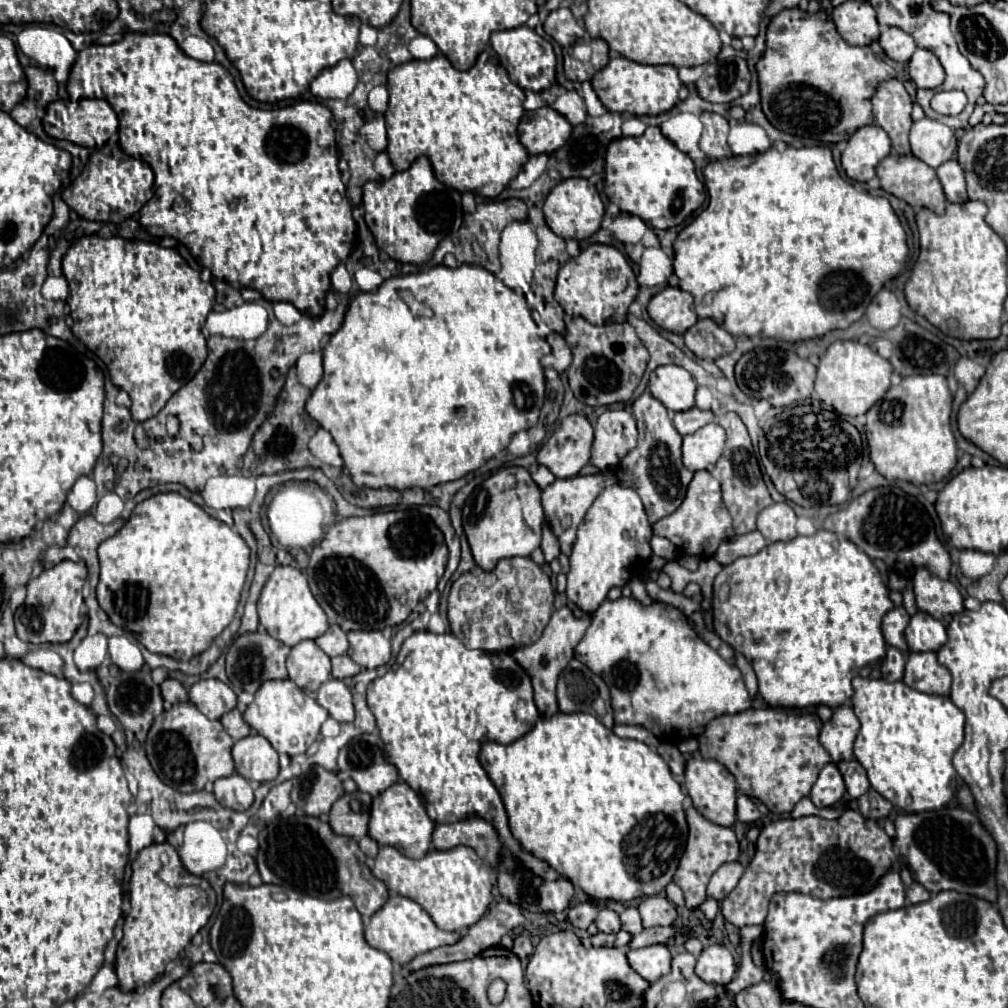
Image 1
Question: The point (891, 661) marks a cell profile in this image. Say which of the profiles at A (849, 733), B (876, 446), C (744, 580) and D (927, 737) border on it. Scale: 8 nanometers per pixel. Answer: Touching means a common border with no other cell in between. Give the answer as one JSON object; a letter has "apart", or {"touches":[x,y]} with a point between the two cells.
{"A":"apart","B":"apart","C":{"touches":[884,656]},"D":{"touches":[891,681]}}

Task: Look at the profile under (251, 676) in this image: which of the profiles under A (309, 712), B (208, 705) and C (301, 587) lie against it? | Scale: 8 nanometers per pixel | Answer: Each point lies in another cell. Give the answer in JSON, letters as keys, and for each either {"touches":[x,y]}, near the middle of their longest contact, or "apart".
{"A":{"touches":[267,681]},"B":{"touches":[233,687]},"C":{"touches":[274,637]}}

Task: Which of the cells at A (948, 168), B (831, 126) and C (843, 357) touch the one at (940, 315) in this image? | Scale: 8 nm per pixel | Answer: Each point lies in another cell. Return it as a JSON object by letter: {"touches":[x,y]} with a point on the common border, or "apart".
{"A":{"touches":[958,202]},"B":"apart","C":"apart"}

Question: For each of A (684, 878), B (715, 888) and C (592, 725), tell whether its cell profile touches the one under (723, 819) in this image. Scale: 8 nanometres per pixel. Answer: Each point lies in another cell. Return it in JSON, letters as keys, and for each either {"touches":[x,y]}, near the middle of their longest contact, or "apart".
{"A":{"touches":[708,819]},"B":"apart","C":{"touches":[683,789]}}

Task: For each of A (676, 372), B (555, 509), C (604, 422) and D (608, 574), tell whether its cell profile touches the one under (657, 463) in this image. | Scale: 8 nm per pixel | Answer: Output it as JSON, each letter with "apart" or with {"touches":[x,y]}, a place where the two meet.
{"A":{"touches":[659,401]},"B":{"touches":[615,476]},"C":{"touches":[637,438]},"D":{"touches":[640,499]}}

